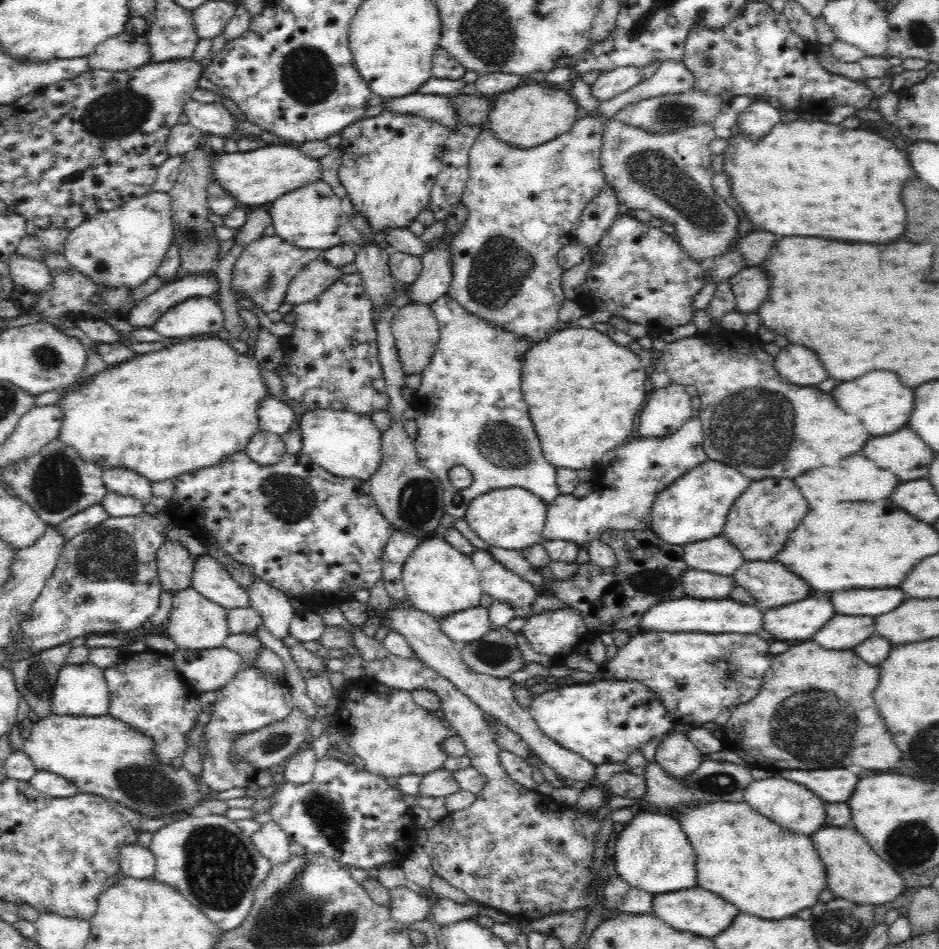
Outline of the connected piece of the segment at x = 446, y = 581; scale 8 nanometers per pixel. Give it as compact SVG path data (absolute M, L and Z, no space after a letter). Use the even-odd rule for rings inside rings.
M440 532L422 540L406 558L403 566L403 583L408 603L436 620L480 605L483 595L480 577L481 572L473 565L471 556L450 546Z

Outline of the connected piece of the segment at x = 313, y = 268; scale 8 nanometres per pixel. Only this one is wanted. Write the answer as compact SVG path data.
M322 256L309 262L301 271L286 288L286 304L294 306L312 302L312 299L318 298L332 283L342 278L340 269L330 266Z

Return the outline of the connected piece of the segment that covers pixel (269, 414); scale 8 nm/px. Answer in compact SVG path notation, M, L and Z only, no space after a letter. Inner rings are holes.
M266 394L256 404L256 416L259 430L282 435L288 431L288 426L295 420L296 414L286 402Z

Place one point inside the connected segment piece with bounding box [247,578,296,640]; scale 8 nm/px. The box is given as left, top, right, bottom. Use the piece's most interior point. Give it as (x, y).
(273, 606)

